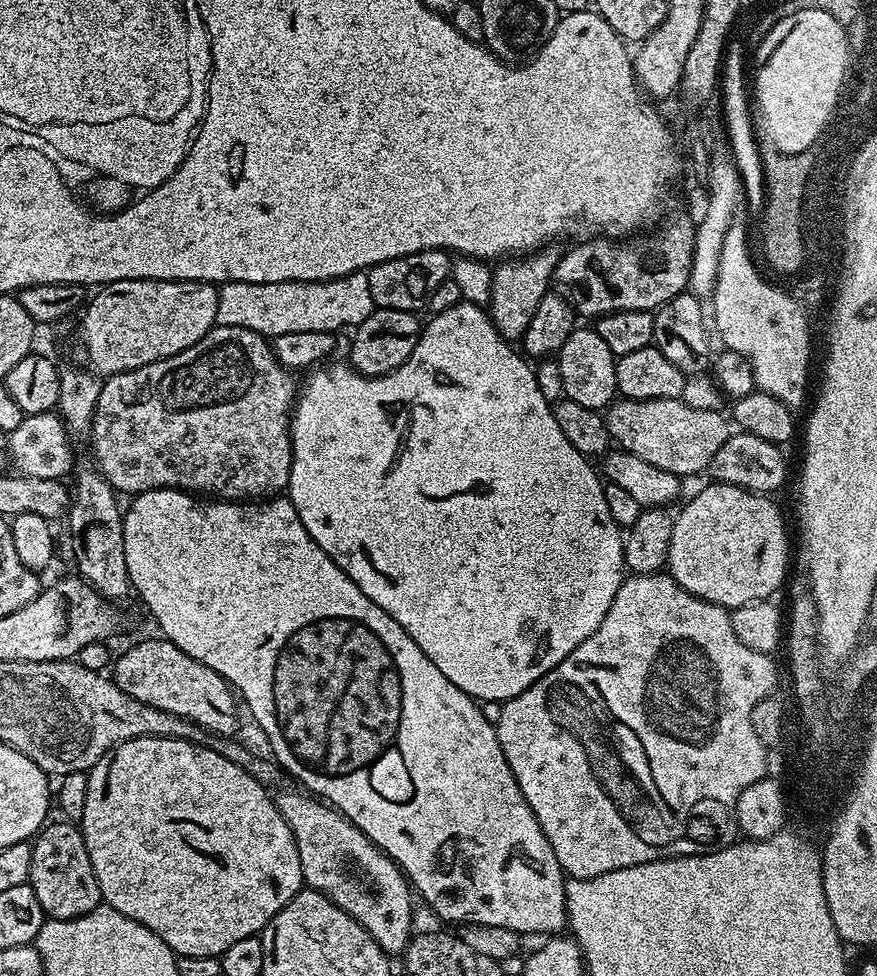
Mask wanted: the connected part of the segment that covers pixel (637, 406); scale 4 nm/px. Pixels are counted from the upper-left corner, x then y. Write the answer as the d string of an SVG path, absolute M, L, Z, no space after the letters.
M654 398L653 400L617 399L607 409L608 434L623 451L638 454L642 462L651 462L670 470L670 474L687 478L695 472L703 473L718 454L722 442L730 435L730 420L724 412L694 410L682 398Z

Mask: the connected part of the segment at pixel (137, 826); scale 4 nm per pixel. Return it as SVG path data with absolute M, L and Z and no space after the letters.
M147 736L128 740L113 748L109 755L103 756L88 772L86 810L78 827L84 833L90 866L94 866L103 903L118 910L118 914L126 914L126 918L158 934L158 938L162 938L162 942L166 942L166 946L170 946L177 957L219 958L226 950L230 950L230 946L234 946L234 942L242 942L242 938L250 938L263 932L270 918L274 918L274 914L278 914L278 910L282 910L305 887L296 839L286 818L282 818L273 793L253 778L241 764L230 762L230 758L218 754L211 746L194 744L190 740Z

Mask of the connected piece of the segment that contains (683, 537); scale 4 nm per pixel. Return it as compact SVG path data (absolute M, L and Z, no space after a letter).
M708 482L708 485L701 490L697 496L692 496L688 501L683 501L684 509L675 513L672 521L672 533L670 534L670 550L668 551L668 563L666 565L667 575L676 579L678 586L682 586L690 594L702 598L706 602L714 602L718 606L729 610L742 606L743 604L753 604L756 600L766 600L775 597L775 592L784 584L784 575L788 572L788 536L784 533L784 520L780 517L780 512L776 509L775 499L759 492L751 492L738 486L729 484L718 484Z

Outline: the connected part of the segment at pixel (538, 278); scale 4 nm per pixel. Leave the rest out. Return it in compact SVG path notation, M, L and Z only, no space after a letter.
M537 250L519 258L505 259L499 265L501 268L493 271L490 315L496 329L509 342L519 341L523 337L526 326L530 326L530 318L534 318L534 310L538 310L538 302L542 302L553 283L558 256L548 251L552 250Z

